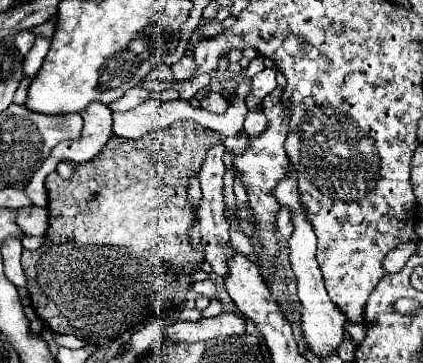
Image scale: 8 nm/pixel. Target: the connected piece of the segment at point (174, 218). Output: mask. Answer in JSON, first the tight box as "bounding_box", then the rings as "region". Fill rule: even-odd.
{"bounding_box":[21,120,211,344],"region":[[[179,120],[165,130],[150,132],[141,140],[111,136],[99,156],[83,164],[73,164],[75,174],[69,180],[59,178],[55,172],[47,176],[49,228],[45,232],[45,244],[37,250],[23,252],[21,264],[27,274],[33,310],[49,330],[73,334],[87,344],[109,344],[119,338],[109,336],[111,326],[115,334],[123,334],[139,324],[161,318],[165,310],[185,300],[189,290],[187,274],[199,270],[203,262],[203,254],[197,254],[187,242],[195,218],[193,208],[187,204],[187,184],[201,168],[211,142],[211,134],[201,126],[195,128],[193,120]],[[79,298],[85,302],[83,308],[77,308]],[[125,318],[127,330],[123,330]]]}

